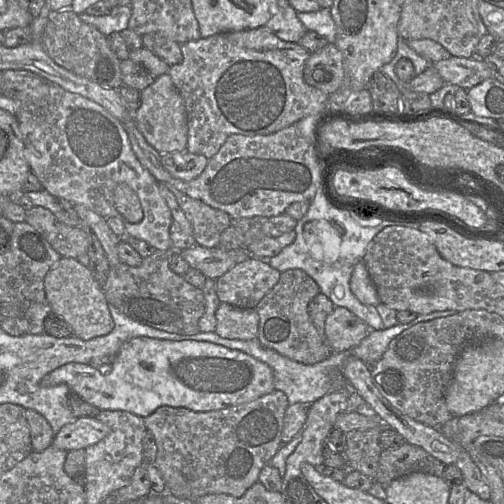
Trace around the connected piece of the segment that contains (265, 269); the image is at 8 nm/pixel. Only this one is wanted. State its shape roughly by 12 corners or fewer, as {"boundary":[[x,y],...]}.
{"boundary":[[251,256],[216,279],[220,302],[255,308],[280,275]]}

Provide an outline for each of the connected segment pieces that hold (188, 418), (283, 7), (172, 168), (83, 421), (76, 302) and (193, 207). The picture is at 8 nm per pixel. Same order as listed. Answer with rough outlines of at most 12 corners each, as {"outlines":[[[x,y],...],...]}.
{"outlines":[[[274,389],[144,418],[165,492],[241,497],[280,449]],[[287,2],[265,26],[298,43],[308,31]],[[188,151],[161,153],[175,178],[189,181],[205,169],[208,158]],[[79,417],[53,437],[57,449],[86,449],[110,428],[94,417]],[[62,257],[44,289],[74,336],[113,330],[102,286],[77,258]],[[174,194],[196,244],[217,247],[232,218],[225,211]]]}

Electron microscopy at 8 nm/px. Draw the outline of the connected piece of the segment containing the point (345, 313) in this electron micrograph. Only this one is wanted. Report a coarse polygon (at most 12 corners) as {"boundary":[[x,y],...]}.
{"boundary":[[345,307],[325,320],[332,352],[358,346],[370,331]]}

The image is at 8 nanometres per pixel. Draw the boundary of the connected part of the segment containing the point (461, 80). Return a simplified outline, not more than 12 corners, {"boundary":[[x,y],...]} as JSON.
{"boundary":[[478,57],[431,63],[446,84],[469,90],[493,77]]}

